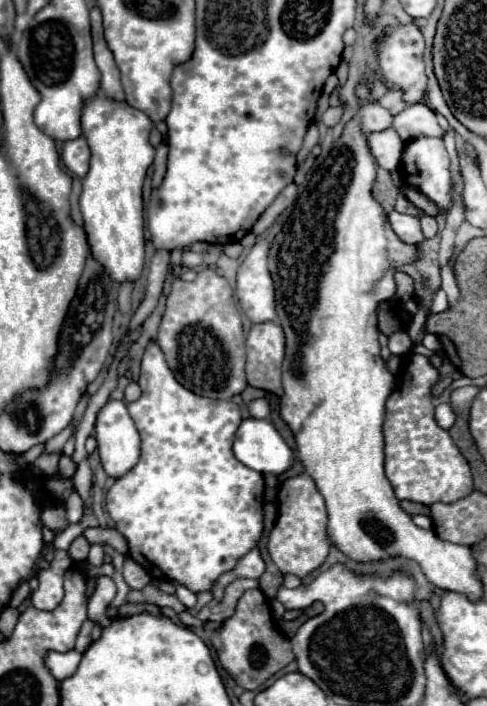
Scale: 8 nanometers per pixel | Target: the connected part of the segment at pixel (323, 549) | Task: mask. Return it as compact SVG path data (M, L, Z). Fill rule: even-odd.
M307 473L287 479L277 493L279 517L269 535L269 555L277 569L287 575L293 573L297 577L307 577L311 571L319 569L329 553L329 537L325 533L327 527L327 511L321 493L317 491L313 479Z

